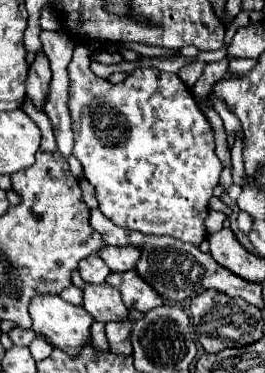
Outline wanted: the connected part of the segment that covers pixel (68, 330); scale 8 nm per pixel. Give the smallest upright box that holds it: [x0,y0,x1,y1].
[30,295,94,357]

